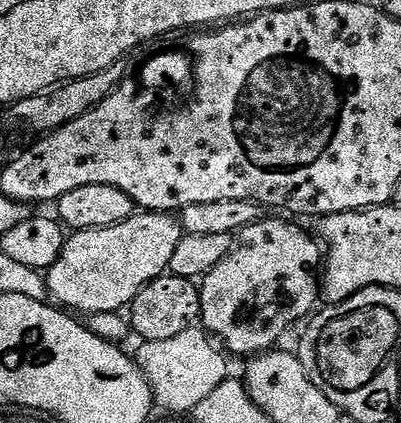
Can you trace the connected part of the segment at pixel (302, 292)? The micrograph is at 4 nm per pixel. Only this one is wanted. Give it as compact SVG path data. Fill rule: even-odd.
M264 216L263 220L250 225L248 229L238 234L229 256L221 259L221 263L217 263L217 267L213 267L213 271L209 271L199 285L199 298L201 299L199 316L202 328L212 338L222 342L225 349L225 344L227 344L228 354L240 353L243 359L274 350L278 346L275 344L282 339L283 332L294 321L304 320L299 304L306 299L307 292L314 285L316 288L317 270L325 257L320 242L318 240L315 242L301 226L294 225L294 223L299 223L294 220L291 220L292 222L282 221L279 217L282 216Z

